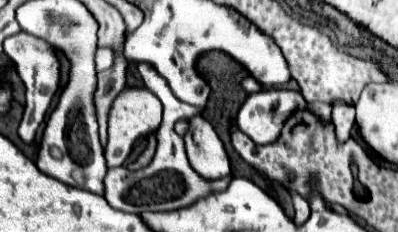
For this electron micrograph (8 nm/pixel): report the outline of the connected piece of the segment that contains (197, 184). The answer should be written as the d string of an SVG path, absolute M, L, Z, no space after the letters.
M138 63L138 71L144 79L144 85L162 101L164 105L164 119L160 129L156 131L156 155L148 167L142 171L128 171L126 167L120 169L108 169L104 179L104 199L118 211L140 215L144 211L174 211L192 205L196 199L208 195L210 191L224 191L228 187L228 179L218 181L204 181L194 169L190 169L186 151L184 151L184 139L174 131L174 123L180 119L192 119L194 115L200 115L198 109L192 109L192 105L178 101L172 91L168 89L168 83L152 69L148 63Z

